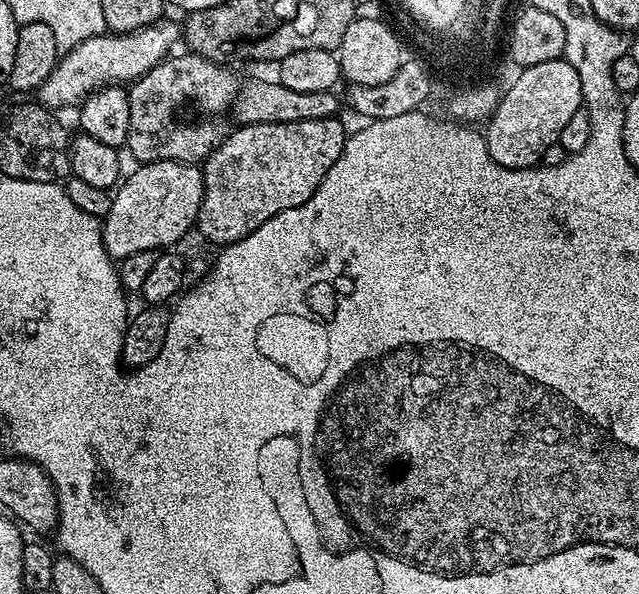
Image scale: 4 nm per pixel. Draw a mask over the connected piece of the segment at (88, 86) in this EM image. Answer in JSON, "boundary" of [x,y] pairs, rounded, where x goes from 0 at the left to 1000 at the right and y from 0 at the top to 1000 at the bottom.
{"boundary":[[[255,30],[244,40],[233,40],[219,51],[161,57],[128,71],[125,77],[108,82],[92,99],[78,130],[67,138],[56,162],[72,182],[92,185],[102,175],[127,177],[136,162],[167,146],[167,141],[196,143],[222,130],[274,86],[272,72],[282,67],[282,47],[264,30]]]}

